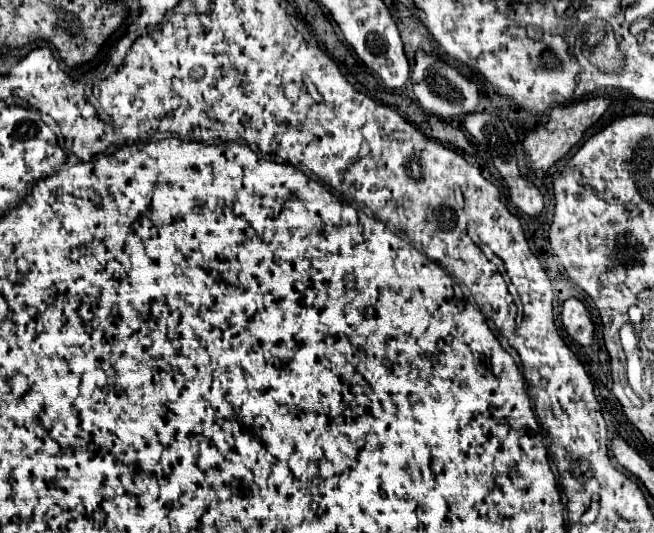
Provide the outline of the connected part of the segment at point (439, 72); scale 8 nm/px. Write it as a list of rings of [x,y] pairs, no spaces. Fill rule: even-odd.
[[[417,50],[415,54],[415,66],[411,70],[411,80],[413,80],[413,92],[425,112],[433,112],[439,118],[463,118],[471,112],[475,112],[477,102],[479,102],[479,90],[477,86],[465,78],[457,68],[433,58],[431,54]]]

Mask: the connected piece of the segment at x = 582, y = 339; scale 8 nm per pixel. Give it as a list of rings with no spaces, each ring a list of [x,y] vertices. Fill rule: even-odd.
[[[567,298],[563,302],[563,314],[561,314],[563,326],[565,330],[581,344],[581,346],[591,346],[593,342],[593,322],[591,316],[587,312],[587,308],[583,306],[583,302],[579,302],[577,298]]]

